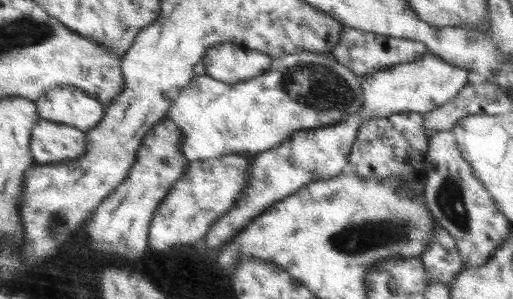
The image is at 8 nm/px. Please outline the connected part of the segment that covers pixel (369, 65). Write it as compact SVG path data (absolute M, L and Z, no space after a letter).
M344 26L341 29L341 37L338 40L337 46L334 46L330 53L336 58L338 63L341 63L360 77L388 66L416 61L422 55L428 53L428 51L424 43L415 39L391 38L390 36L372 34L367 31Z

